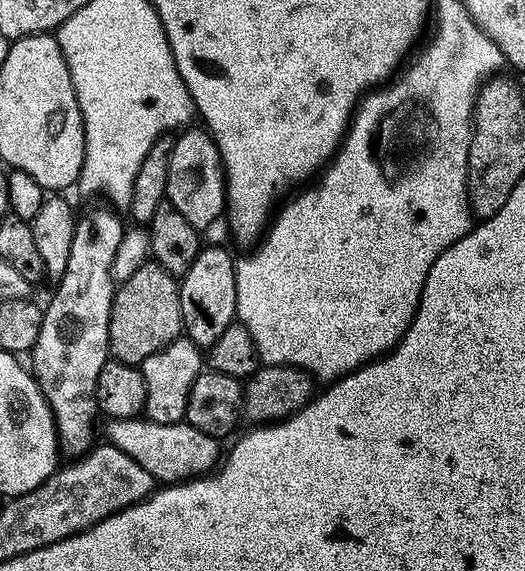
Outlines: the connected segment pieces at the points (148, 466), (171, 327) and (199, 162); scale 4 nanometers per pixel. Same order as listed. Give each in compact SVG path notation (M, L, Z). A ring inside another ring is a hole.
M149 418L109 419L107 443L127 456L133 456L156 482L180 482L209 471L221 455L217 437L206 434L195 425L181 422L167 424Z
M147 262L117 287L112 298L108 346L115 359L140 366L146 358L150 358L150 354L177 339L183 326L180 280L171 276L161 264Z
M203 127L191 128L181 131L174 139L170 174L166 174L166 200L186 218L186 222L190 222L190 226L205 230L226 212L224 163L220 160L218 146L212 141L212 133Z

